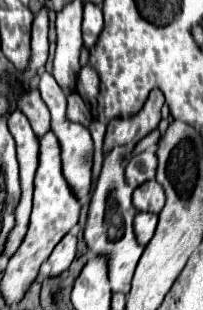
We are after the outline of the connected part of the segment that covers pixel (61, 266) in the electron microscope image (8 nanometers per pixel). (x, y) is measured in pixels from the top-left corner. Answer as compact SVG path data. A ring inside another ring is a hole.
M78 227L72 229L64 237L64 241L60 241L56 245L56 249L52 251L52 255L48 259L48 263L50 263L50 275L48 277L60 277L70 267L70 263L74 261L74 257L76 257L76 231L78 231Z

